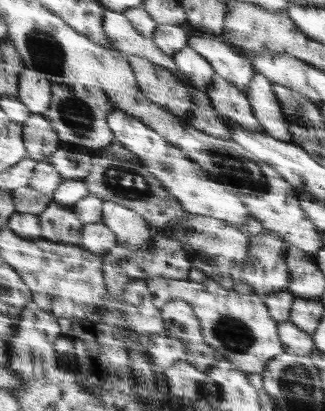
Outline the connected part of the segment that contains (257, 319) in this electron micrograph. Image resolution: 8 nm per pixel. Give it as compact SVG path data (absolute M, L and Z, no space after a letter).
M150 278L150 292L154 292L154 302L164 308L174 298L184 298L194 306L194 314L200 320L202 336L208 346L222 354L228 362L250 374L266 371L268 363L284 352L284 345L277 334L278 323L270 317L264 296L258 293L236 293L218 288L214 282L200 284L174 278Z

